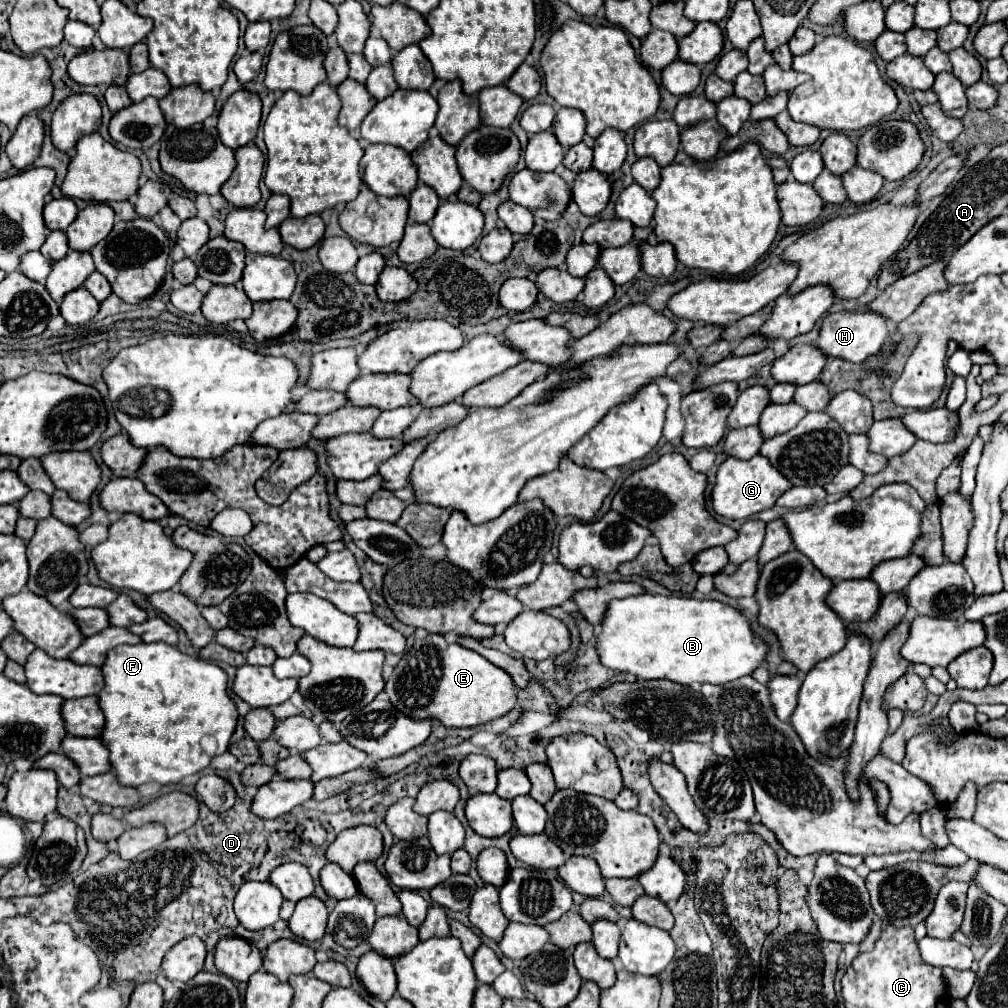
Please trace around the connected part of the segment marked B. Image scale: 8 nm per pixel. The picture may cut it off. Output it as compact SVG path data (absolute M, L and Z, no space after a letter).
M639 594L621 600L611 600L607 604L607 612L601 620L601 632L595 636L597 644L595 650L603 666L619 672L629 672L643 680L667 678L679 684L727 684L741 676L751 674L767 654L765 644L753 644L753 632L749 628L747 618L717 600L695 600L685 596L653 596L653 594Z

